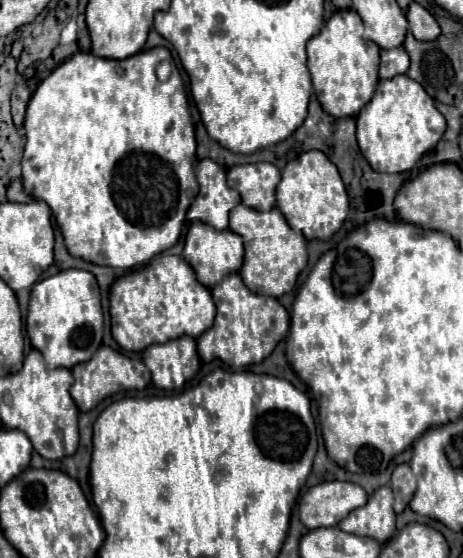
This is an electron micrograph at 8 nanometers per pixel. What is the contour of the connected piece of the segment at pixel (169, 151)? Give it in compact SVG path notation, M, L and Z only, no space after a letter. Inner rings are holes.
M150 48L142 50L130 58L124 60L108 60L108 58L98 58L92 52L78 52L66 62L62 62L46 80L40 82L36 88L34 96L28 102L26 110L26 120L24 120L24 132L26 132L26 146L24 146L24 156L22 156L22 184L24 190L36 198L42 200L50 206L58 228L62 230L66 248L72 256L88 260L92 264L100 266L112 266L112 268L134 268L150 262L156 254L172 248L182 232L186 212L198 192L198 182L194 176L194 162L196 162L196 140L194 140L194 126L188 110L188 98L186 98L186 88L184 80L174 66L172 54L168 48ZM162 60L168 60L172 64L172 74L168 82L160 82L156 78L156 68Z

